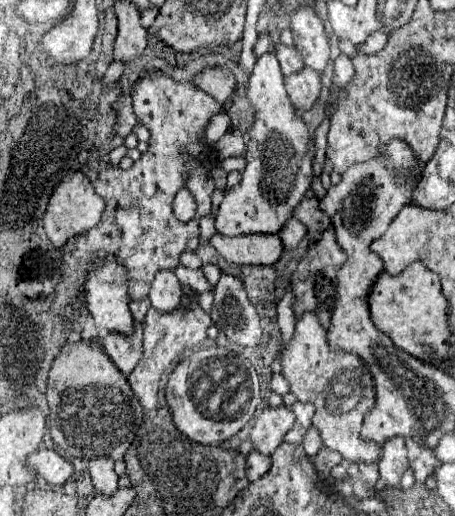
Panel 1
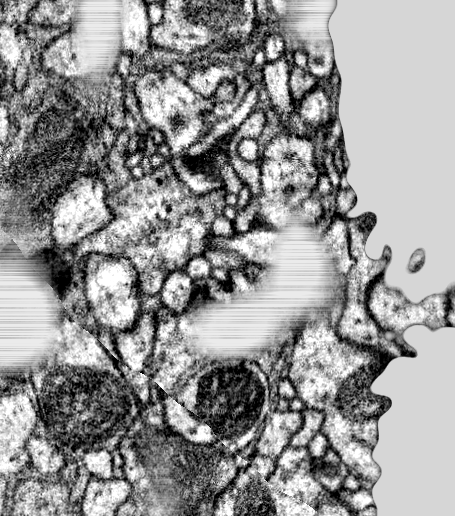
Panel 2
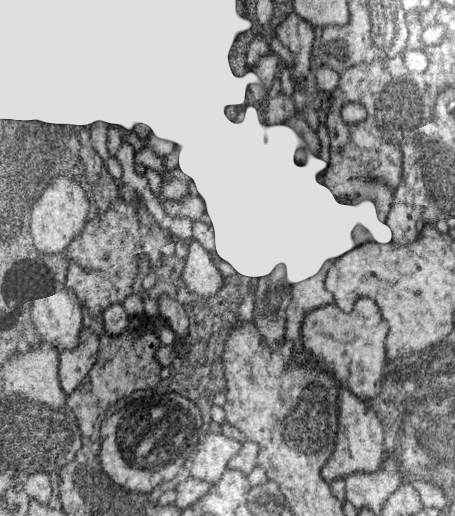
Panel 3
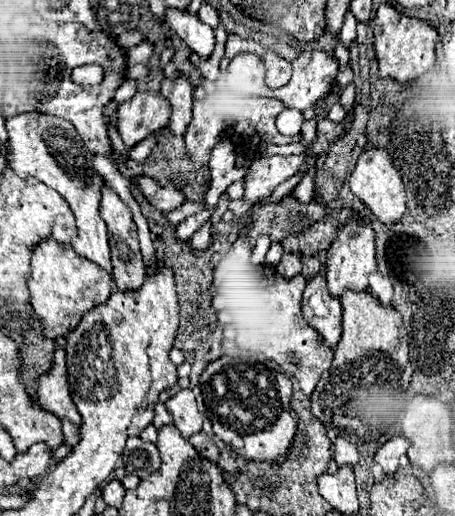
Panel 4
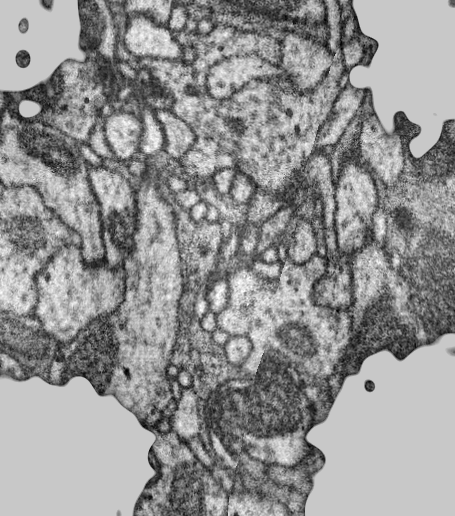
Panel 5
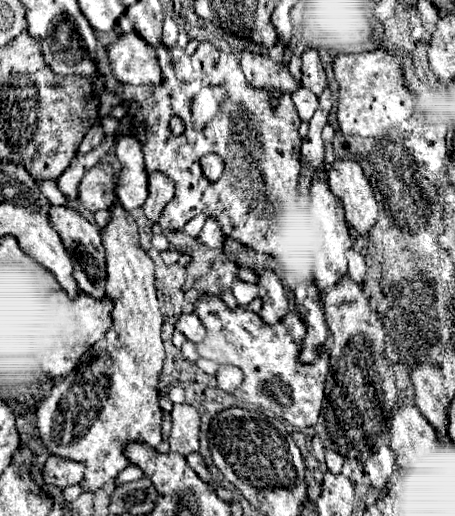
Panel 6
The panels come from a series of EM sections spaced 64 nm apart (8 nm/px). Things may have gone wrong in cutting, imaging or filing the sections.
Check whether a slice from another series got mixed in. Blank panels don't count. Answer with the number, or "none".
none

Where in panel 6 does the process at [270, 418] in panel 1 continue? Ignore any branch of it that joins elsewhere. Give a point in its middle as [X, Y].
[185, 439]

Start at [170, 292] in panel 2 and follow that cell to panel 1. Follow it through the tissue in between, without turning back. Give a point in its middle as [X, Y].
[165, 295]

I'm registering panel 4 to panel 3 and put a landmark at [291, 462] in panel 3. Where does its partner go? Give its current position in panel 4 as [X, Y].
[117, 418]

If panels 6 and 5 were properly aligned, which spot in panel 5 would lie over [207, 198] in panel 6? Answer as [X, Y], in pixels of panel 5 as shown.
[233, 155]

